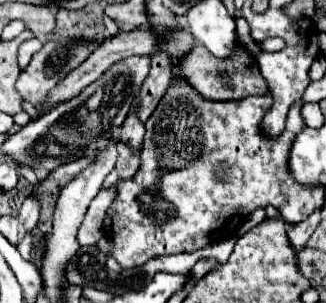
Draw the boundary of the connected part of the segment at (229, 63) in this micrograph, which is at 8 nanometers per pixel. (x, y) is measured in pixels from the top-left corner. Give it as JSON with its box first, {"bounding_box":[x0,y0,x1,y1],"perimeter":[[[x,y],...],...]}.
{"bounding_box":[174,44,268,100],"perimeter":[[[196,44],[196,48],[192,48],[192,52],[182,58],[178,66],[174,66],[174,76],[188,80],[208,100],[242,100],[246,96],[262,96],[268,92],[266,80],[260,76],[256,58],[242,46],[236,46],[230,60],[214,60],[214,56],[210,56],[210,52],[202,48],[202,44]]]}

